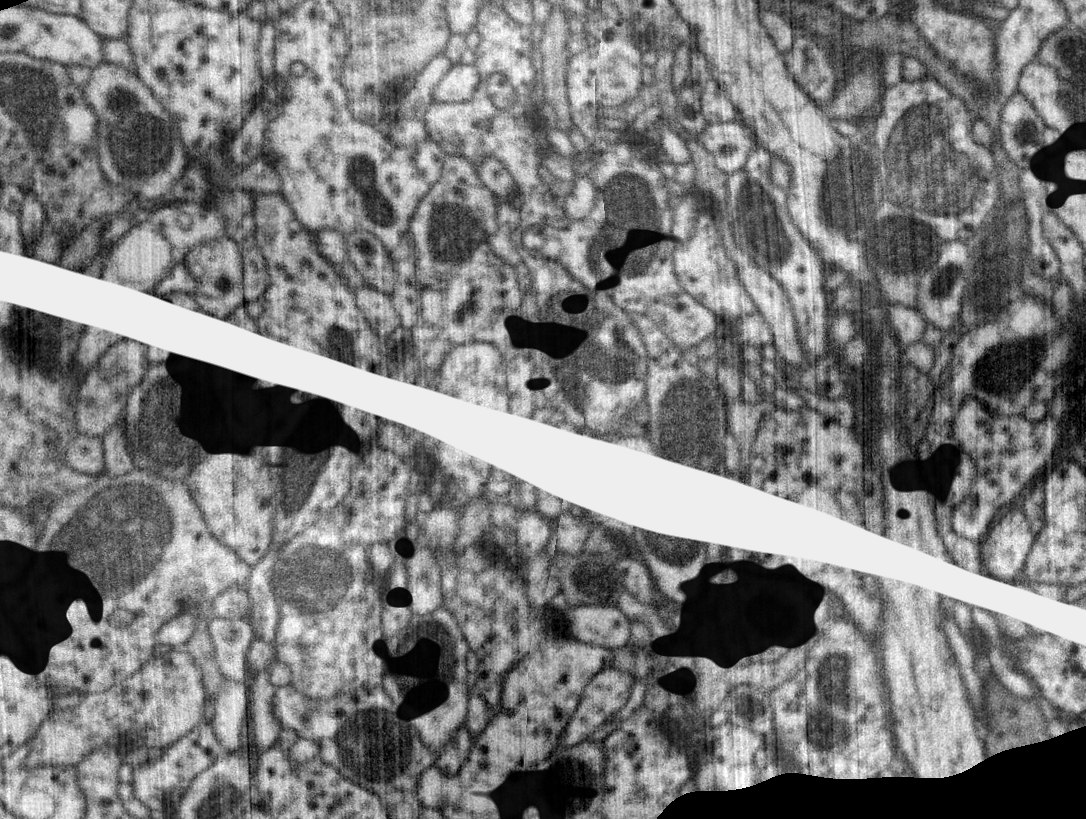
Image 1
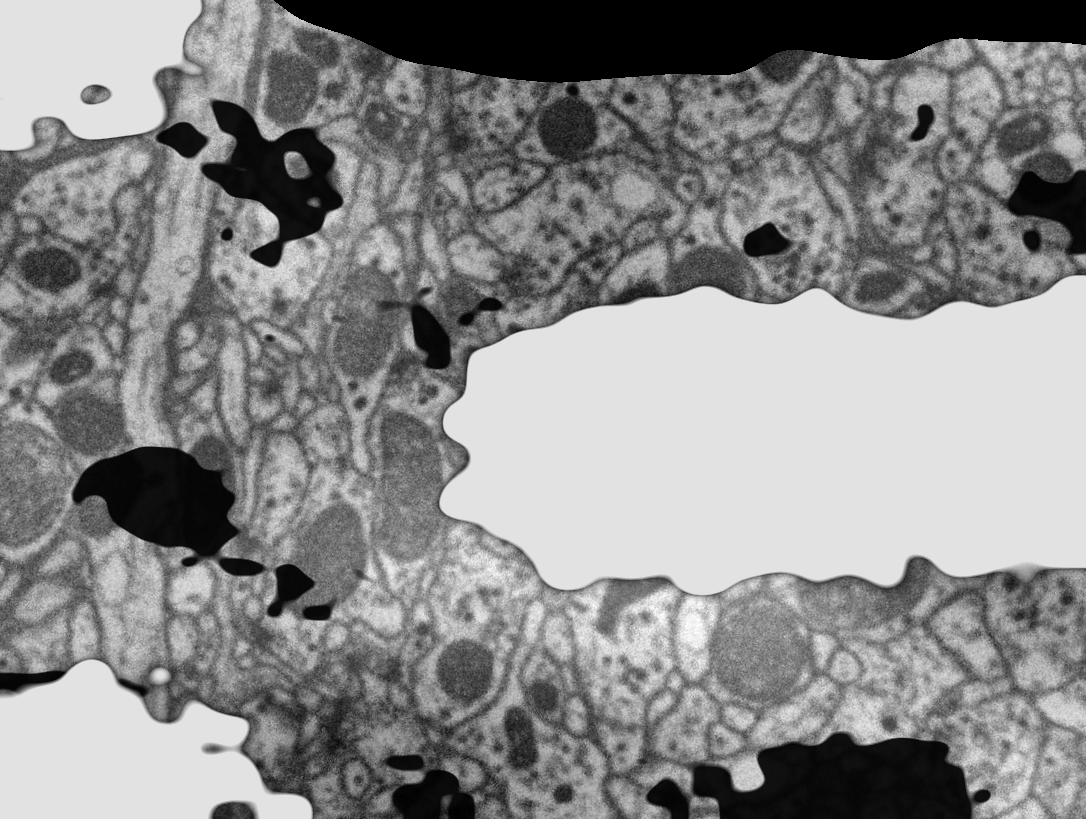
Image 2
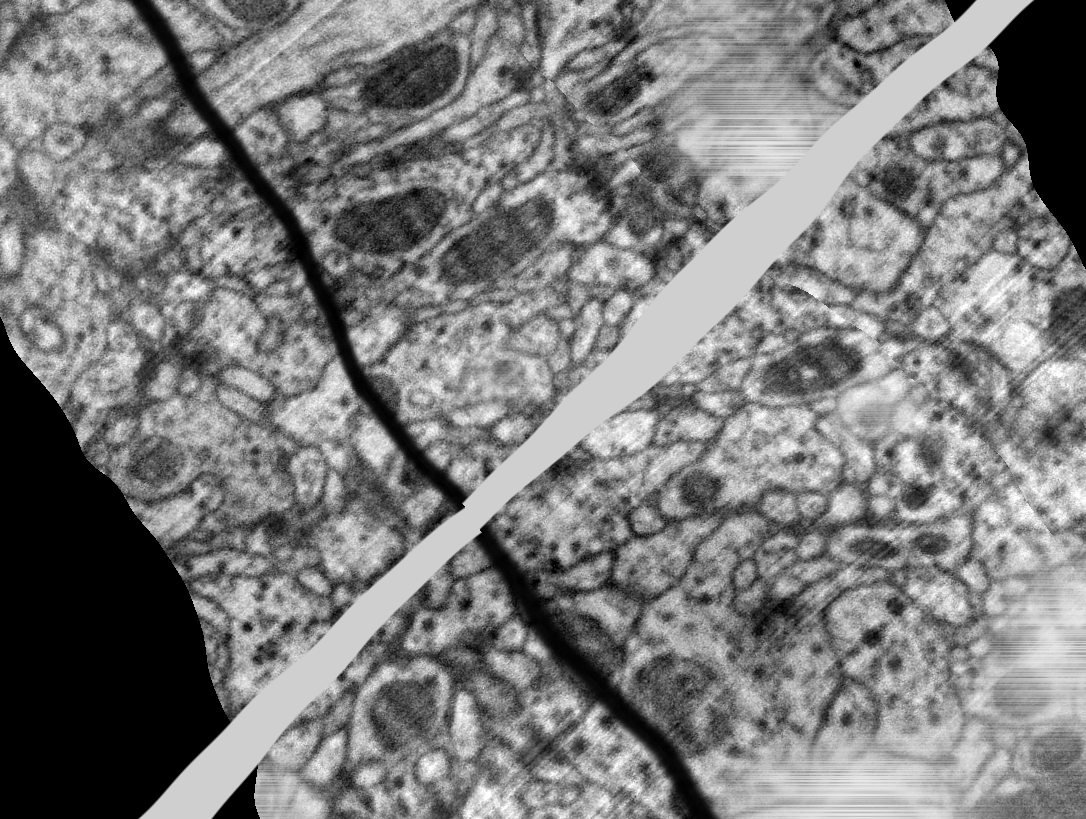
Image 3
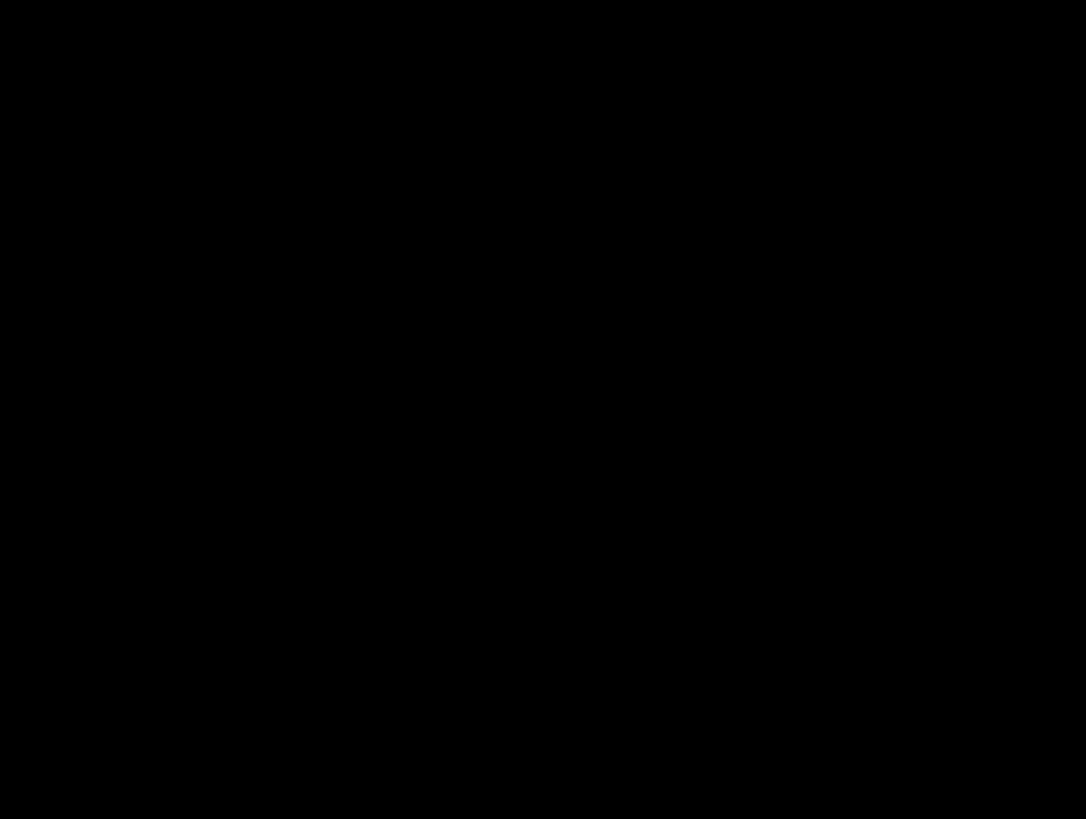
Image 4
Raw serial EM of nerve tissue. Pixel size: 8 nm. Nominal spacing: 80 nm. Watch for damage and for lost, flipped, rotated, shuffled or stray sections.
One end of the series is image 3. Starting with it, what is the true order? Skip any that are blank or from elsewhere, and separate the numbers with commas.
3, 2, 1

